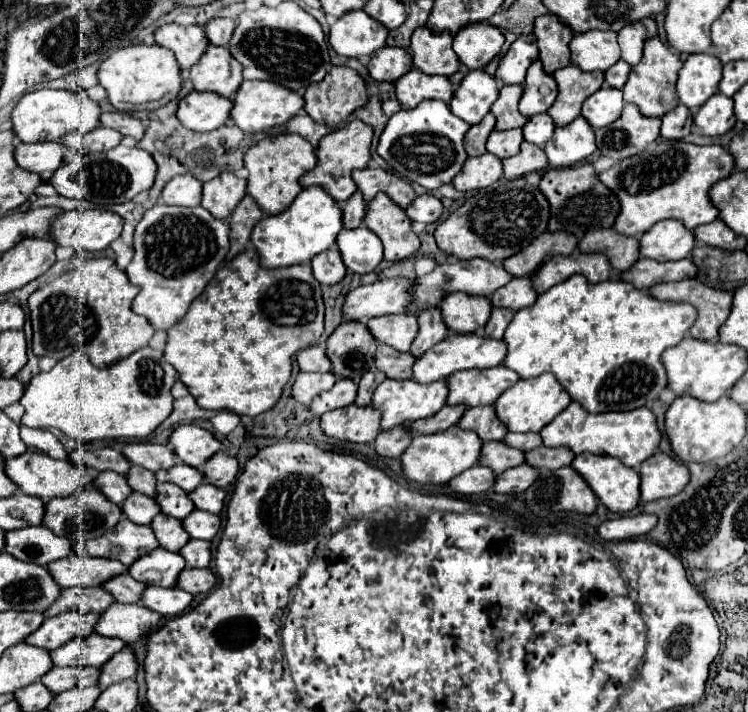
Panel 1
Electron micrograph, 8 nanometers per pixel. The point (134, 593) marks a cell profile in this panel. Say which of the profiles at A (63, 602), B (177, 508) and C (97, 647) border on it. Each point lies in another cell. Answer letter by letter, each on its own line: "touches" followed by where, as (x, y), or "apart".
A: touches (109, 593)
B: apart
C: apart

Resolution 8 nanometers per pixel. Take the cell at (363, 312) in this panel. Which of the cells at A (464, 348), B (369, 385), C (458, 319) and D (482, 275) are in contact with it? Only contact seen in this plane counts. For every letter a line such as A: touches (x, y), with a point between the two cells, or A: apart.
A: apart
B: apart
C: apart
D: touches (409, 295)

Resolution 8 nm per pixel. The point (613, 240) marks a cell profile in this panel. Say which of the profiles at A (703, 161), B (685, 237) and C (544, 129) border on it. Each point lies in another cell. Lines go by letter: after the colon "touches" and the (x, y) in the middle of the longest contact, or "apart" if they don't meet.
A: touches (624, 234)
B: touches (638, 246)
C: apart

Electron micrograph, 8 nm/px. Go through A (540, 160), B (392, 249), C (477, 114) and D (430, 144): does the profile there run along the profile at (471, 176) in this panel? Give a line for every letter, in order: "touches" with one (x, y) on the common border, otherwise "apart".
A: touches (502, 168)
B: apart
C: apart
D: touches (460, 170)

